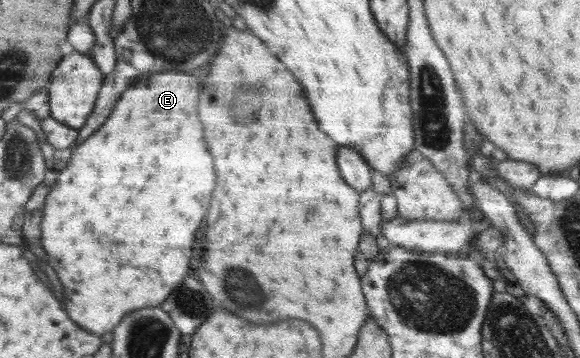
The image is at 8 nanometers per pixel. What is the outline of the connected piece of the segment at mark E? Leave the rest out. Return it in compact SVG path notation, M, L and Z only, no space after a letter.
M170 70L161 74L139 76L137 85L127 89L119 103L115 105L103 125L92 133L83 143L73 150L73 155L67 167L59 173L59 179L50 187L44 201L43 221L41 221L41 243L47 253L47 263L53 267L55 275L63 285L63 297L67 305L67 313L71 313L74 322L85 331L101 336L107 331L112 332L123 317L141 307L157 307L163 303L175 287L181 285L179 281L185 279L189 269L189 257L193 253L195 233L209 209L211 191L215 189L215 171L213 159L203 141L203 127L197 119L197 105L199 105L199 81L192 73Z

